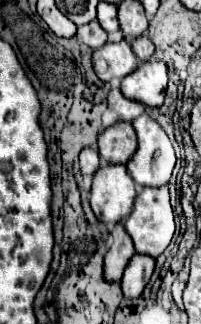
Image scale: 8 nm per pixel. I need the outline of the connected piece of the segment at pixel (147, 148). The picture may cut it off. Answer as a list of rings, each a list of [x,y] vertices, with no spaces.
[[[146,113],[136,117],[132,125],[138,135],[138,147],[136,155],[132,155],[126,163],[128,173],[138,185],[146,187],[166,185],[170,181],[176,163],[174,147],[166,131]]]

